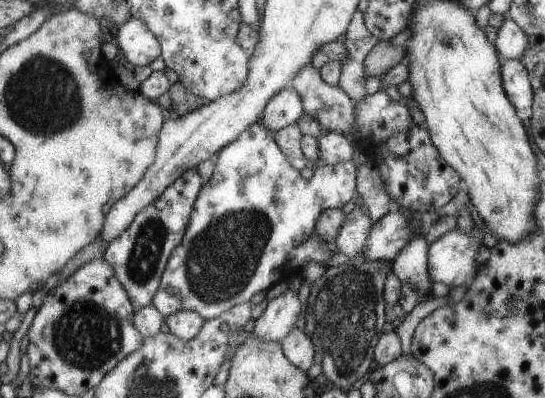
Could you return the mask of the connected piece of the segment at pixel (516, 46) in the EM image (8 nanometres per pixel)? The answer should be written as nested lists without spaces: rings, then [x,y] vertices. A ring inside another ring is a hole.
[[[504,16],[501,25],[496,29],[496,38],[493,45],[496,45],[500,58],[508,60],[513,58],[519,60],[524,49],[528,45],[527,35],[509,16]]]

